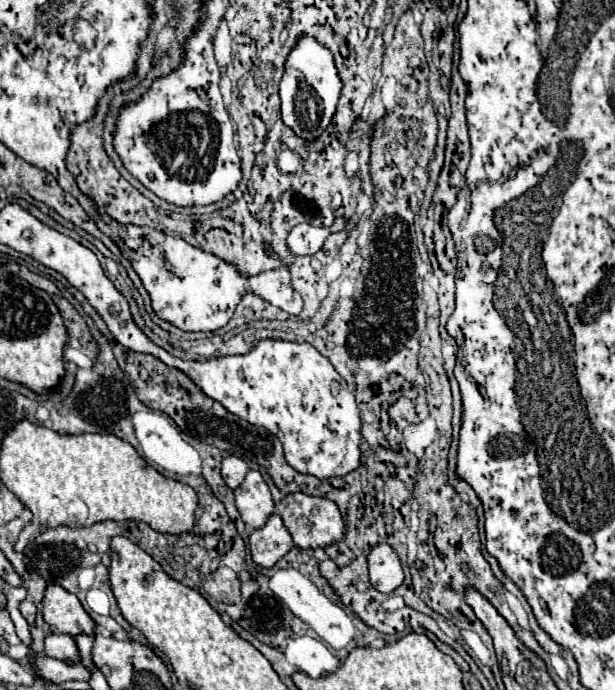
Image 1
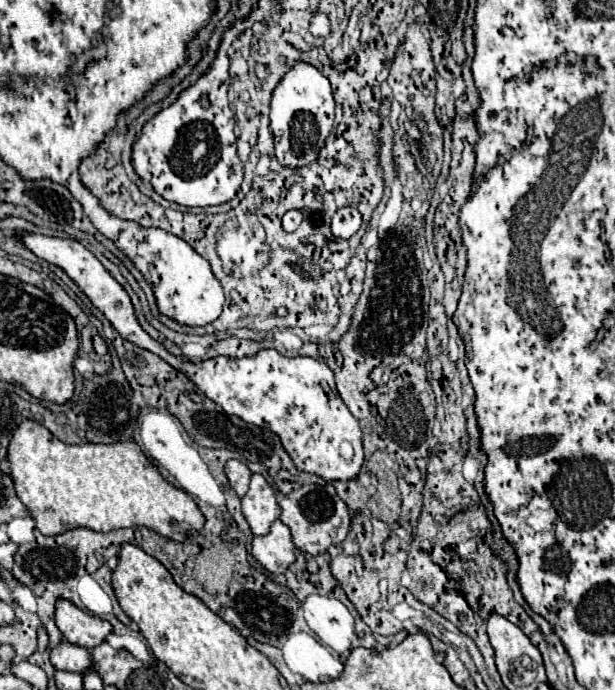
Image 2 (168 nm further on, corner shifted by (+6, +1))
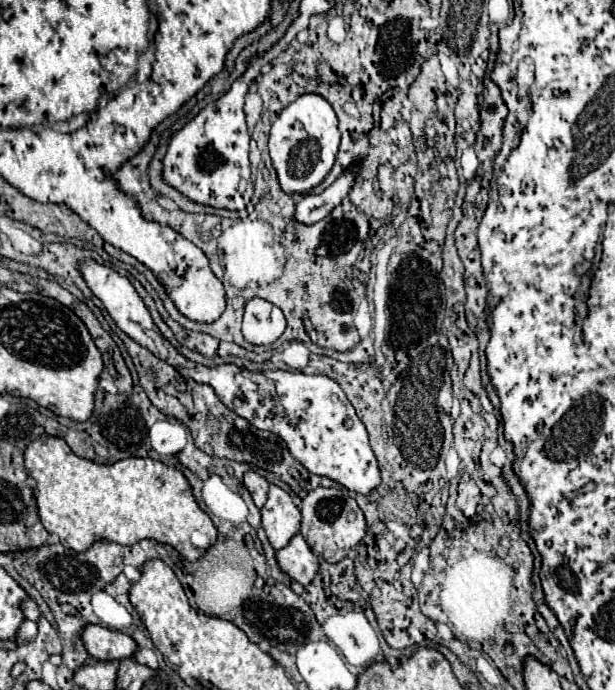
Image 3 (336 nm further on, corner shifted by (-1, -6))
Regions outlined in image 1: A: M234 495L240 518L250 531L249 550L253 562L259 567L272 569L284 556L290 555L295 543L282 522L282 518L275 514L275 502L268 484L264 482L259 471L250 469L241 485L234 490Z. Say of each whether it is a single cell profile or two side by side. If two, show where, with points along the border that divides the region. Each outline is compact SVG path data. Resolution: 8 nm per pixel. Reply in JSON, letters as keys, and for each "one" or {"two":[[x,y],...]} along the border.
{"A":{"two":[[274,514],[262,526],[250,531]]}}

